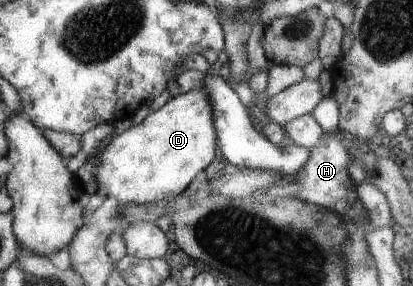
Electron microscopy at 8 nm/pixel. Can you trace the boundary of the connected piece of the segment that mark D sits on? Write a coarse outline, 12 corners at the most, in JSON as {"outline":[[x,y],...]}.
{"outline":[[204,88],[110,139],[91,168],[119,205],[178,196],[214,159]]}

